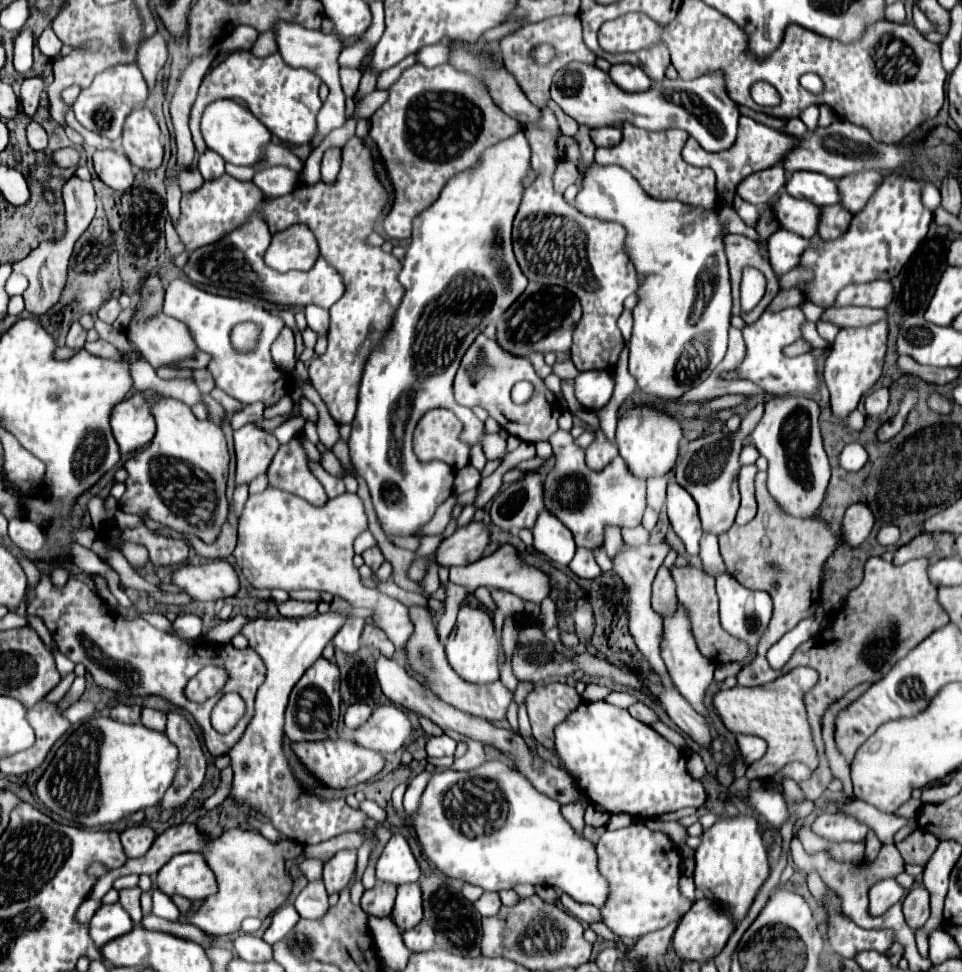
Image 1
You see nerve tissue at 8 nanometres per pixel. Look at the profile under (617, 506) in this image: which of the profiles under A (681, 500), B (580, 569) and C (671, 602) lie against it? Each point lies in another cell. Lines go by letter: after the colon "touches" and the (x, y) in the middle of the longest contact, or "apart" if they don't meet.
A: apart
B: touches (586, 548)
C: apart

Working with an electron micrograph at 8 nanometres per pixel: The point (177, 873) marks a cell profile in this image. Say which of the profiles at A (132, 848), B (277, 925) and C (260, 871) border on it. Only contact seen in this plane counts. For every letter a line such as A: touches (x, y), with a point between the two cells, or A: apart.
A: apart
B: apart
C: touches (213, 874)

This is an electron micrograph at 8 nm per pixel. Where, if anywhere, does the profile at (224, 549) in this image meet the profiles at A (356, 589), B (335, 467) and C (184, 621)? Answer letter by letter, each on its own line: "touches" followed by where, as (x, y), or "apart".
A: touches (236, 544)
B: apart
C: apart

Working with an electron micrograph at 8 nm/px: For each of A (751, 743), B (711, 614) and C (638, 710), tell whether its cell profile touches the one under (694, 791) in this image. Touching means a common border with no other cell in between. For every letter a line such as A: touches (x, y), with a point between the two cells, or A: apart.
A: apart
B: apart
C: touches (637, 718)

